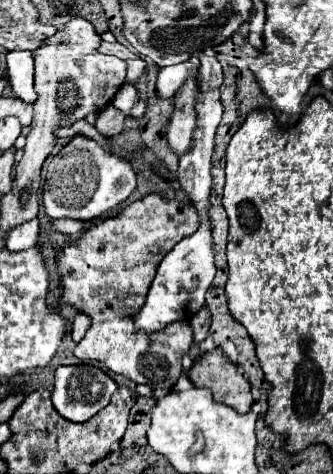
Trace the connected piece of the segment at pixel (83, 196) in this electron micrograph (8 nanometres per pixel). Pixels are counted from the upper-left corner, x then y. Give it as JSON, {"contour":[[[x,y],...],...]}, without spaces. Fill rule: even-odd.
{"contour":[[[74,136],[44,168],[44,210],[52,220],[92,220],[118,208],[136,188],[137,175],[130,162],[104,150],[88,136]]]}

